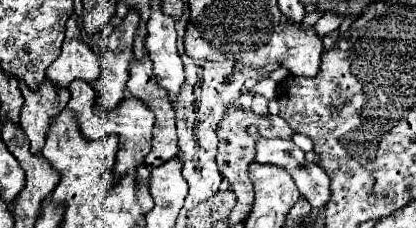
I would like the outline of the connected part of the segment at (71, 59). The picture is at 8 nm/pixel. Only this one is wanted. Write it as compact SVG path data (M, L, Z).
M75 16L67 20L63 50L59 58L47 68L47 78L59 86L69 86L73 80L81 78L93 82L99 76L99 58L97 54L79 38L79 28Z

